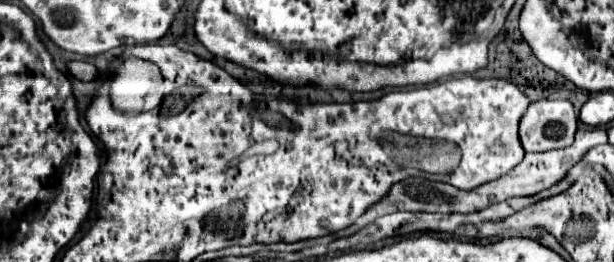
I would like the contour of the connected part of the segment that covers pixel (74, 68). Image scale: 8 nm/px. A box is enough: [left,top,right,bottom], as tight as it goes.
[67,61,97,81]

